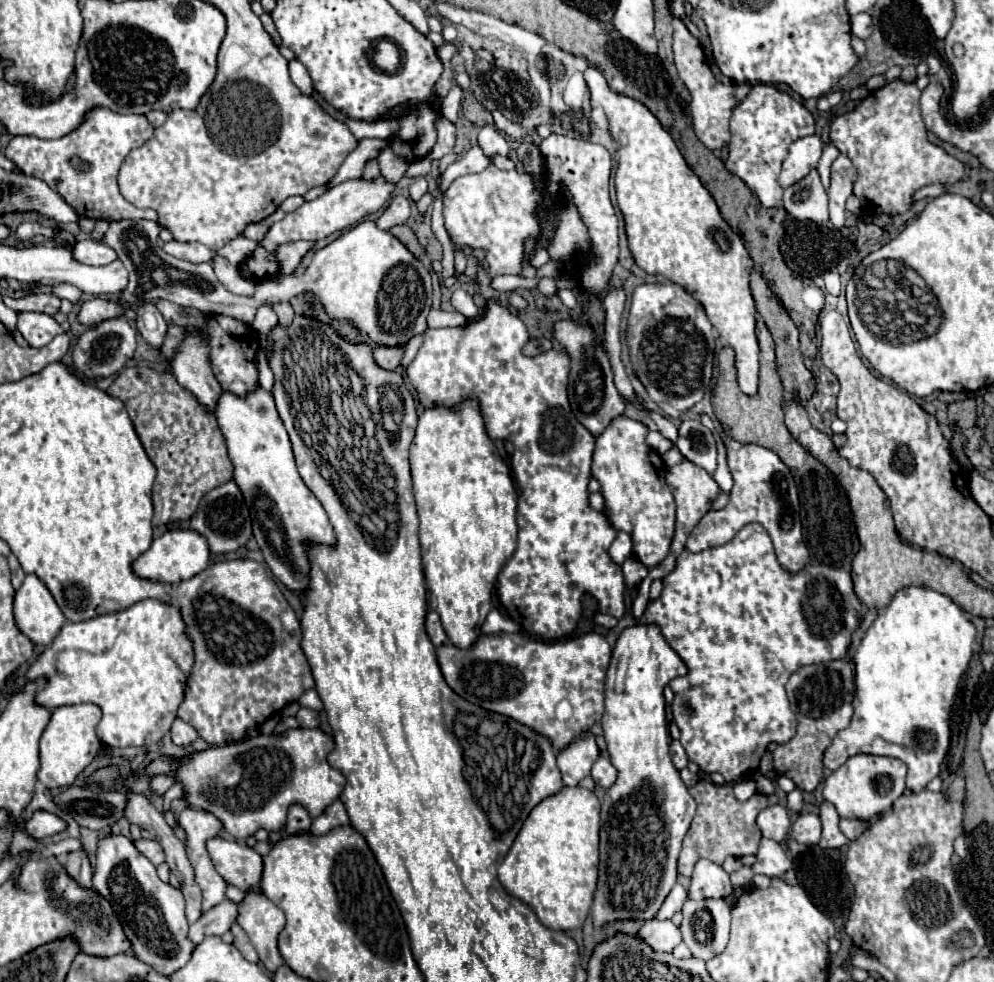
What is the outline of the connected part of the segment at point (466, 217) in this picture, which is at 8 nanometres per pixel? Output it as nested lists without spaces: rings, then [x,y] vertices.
[[[487,166],[483,172],[457,178],[449,186],[443,196],[445,228],[455,244],[487,250],[483,266],[493,278],[501,274],[519,274],[525,238],[539,236],[537,208],[541,202],[543,194],[533,186],[533,180],[527,174]]]

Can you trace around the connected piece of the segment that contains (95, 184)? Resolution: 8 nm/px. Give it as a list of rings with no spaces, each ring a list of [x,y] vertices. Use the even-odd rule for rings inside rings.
[[[93,108],[85,122],[73,130],[71,134],[57,140],[41,140],[41,138],[13,138],[5,148],[5,158],[11,160],[21,172],[37,176],[49,184],[57,194],[65,198],[69,206],[75,208],[79,216],[95,218],[95,220],[157,220],[155,210],[137,208],[127,202],[117,186],[117,174],[123,158],[143,146],[153,136],[153,126],[145,116],[123,116],[115,114],[109,108]],[[71,158],[79,158],[85,162],[85,168],[75,168]]]

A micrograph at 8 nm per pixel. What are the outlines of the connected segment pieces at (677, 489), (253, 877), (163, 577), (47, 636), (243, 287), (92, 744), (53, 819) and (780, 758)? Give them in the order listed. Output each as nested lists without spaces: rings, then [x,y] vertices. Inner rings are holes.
[[[699,468],[699,472],[667,472],[667,474],[665,474],[665,480],[667,480],[667,484],[669,484],[669,490],[671,490],[673,496],[675,496],[675,504],[677,504],[677,526],[675,526],[675,536],[673,536],[671,550],[669,550],[667,558],[665,558],[661,564],[657,564],[653,570],[649,570],[649,578],[651,578],[651,580],[663,580],[663,578],[675,568],[675,560],[677,560],[677,556],[683,552],[687,536],[689,536],[691,530],[697,526],[697,522],[701,520],[701,516],[705,516],[705,512],[709,512],[711,502],[713,502],[713,500],[717,498],[717,494],[719,494],[717,482],[715,482],[703,468]]]
[[[211,838],[207,842],[211,860],[217,872],[239,890],[261,892],[259,880],[263,872],[263,858],[249,846],[241,846],[227,838]]]
[[[173,528],[153,540],[151,548],[133,562],[133,572],[141,578],[149,578],[155,582],[177,584],[179,580],[189,580],[197,572],[203,572],[207,566],[209,566],[209,544],[205,536],[193,532],[191,528]]]
[[[27,574],[21,588],[15,592],[13,616],[17,628],[35,644],[51,644],[59,628],[65,624],[65,616],[53,600],[49,588],[33,576]]]
[[[213,252],[211,264],[213,264],[215,274],[221,280],[221,284],[227,286],[227,290],[231,290],[233,294],[253,294],[255,292],[255,284],[249,280],[243,280],[237,266],[233,266],[227,258]]]
[[[95,704],[59,706],[51,712],[51,718],[39,740],[39,770],[37,780],[45,788],[67,788],[75,778],[91,764],[101,750],[101,740],[95,734],[95,726],[101,720],[101,708]]]
[[[35,812],[35,814],[25,822],[25,830],[27,830],[35,840],[41,840],[41,838],[45,838],[45,836],[63,832],[63,830],[65,830],[65,822],[63,822],[61,818],[57,818],[55,814]]]
[[[831,660],[831,662],[803,666],[789,678],[787,696],[789,696],[791,710],[795,712],[799,724],[797,724],[797,734],[789,742],[777,746],[777,750],[773,752],[773,760],[775,760],[775,770],[779,774],[791,778],[797,784],[797,788],[813,792],[817,788],[817,784],[821,782],[821,778],[823,778],[823,752],[831,744],[833,736],[849,726],[849,720],[853,716],[853,706],[851,706],[853,694],[855,694],[855,666],[851,660]]]

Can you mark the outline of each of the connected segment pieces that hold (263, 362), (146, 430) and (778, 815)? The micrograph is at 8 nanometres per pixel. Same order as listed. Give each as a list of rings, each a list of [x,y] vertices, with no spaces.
[[[263,350],[257,352],[257,364],[259,364],[259,382],[261,382],[261,388],[265,388],[267,392],[273,392],[273,372],[267,364],[267,358],[263,354]]]
[[[141,366],[125,368],[107,388],[107,394],[123,400],[135,432],[157,468],[153,484],[155,526],[189,520],[209,490],[233,478],[233,464],[227,456],[227,444],[217,428],[215,416],[209,414],[191,392],[181,388],[173,374]]]
[[[773,804],[773,806],[767,806],[765,810],[759,812],[757,826],[761,828],[765,838],[781,842],[787,836],[789,828],[791,828],[791,820],[789,820],[789,814],[783,806]]]

